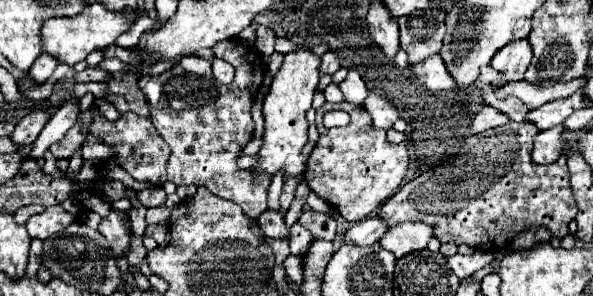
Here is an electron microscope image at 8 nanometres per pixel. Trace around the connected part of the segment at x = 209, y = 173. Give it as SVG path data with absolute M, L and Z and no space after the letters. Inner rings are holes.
M239 38L215 44L213 56L227 60L235 68L231 84L217 82L211 72L211 60L199 56L185 56L177 66L159 76L141 76L139 84L149 102L151 122L171 148L167 180L177 186L205 186L213 194L239 204L249 218L257 218L257 214L267 210L271 176L239 168L237 158L243 156L241 150L253 134L251 104L263 82L263 62L259 52L253 46L241 44Z

